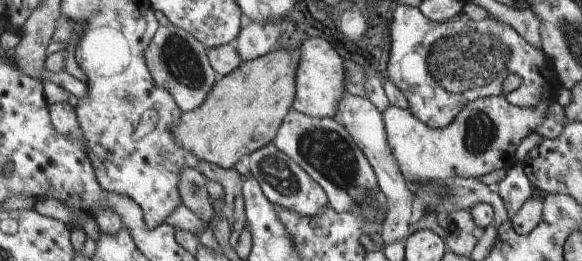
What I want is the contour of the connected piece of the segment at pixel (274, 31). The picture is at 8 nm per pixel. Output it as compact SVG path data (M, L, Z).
M243 21L242 32L238 34L235 42L242 62L251 62L269 53L284 30L283 23Z

